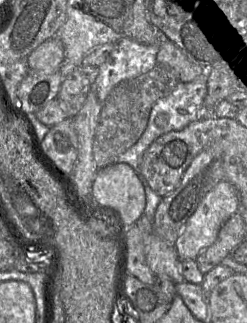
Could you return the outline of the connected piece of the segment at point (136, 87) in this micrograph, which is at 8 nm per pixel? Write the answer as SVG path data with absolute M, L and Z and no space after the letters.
M157 64L152 70L117 85L103 102L93 143L93 157L98 169L116 163L116 159L137 143L146 130L155 102L169 96L180 83L178 74L166 65Z

